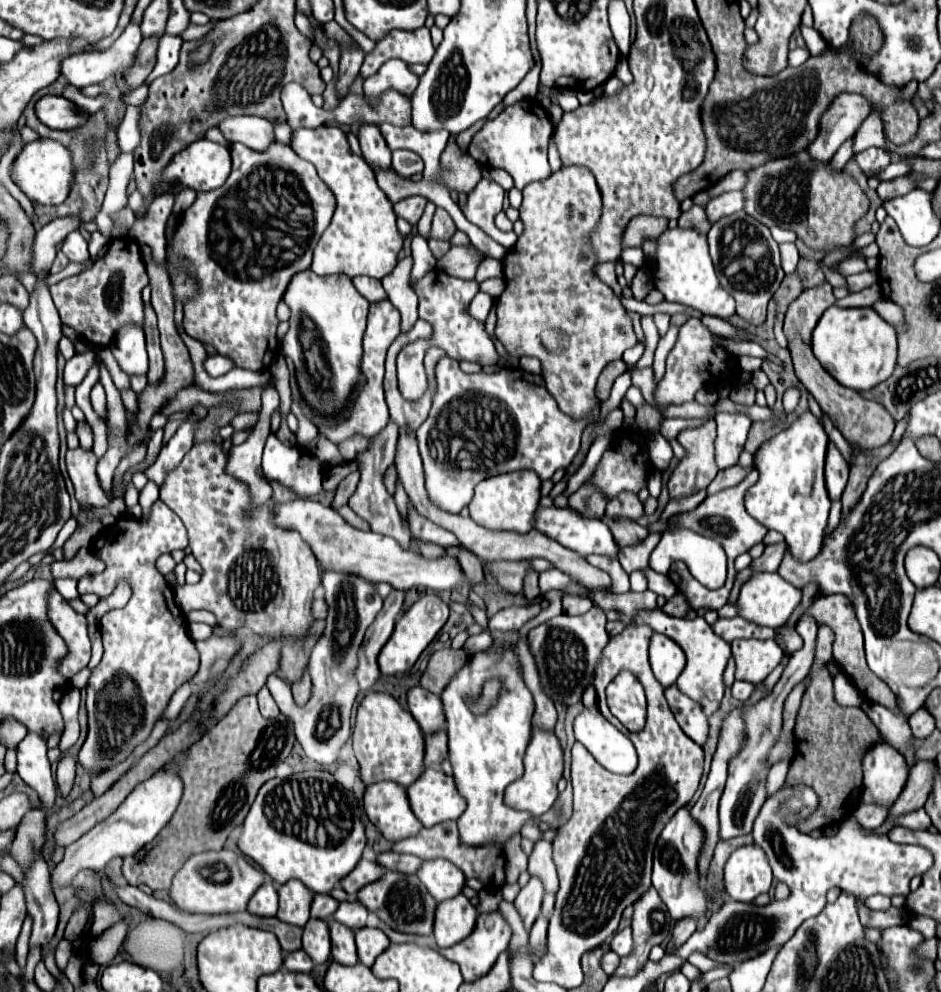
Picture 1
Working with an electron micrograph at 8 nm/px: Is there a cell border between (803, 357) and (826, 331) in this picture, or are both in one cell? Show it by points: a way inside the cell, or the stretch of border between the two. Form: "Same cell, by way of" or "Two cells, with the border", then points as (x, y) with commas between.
Two cells, with the border (811, 347), (815, 358), (839, 384), (842, 384), (845, 388), (862, 392)

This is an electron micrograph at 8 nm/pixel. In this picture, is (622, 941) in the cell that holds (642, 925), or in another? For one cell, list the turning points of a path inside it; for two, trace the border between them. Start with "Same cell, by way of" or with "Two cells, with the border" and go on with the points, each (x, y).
Two cells, with the border (620, 957), (630, 956), (632, 949), (634, 948), (632, 928), (630, 927)

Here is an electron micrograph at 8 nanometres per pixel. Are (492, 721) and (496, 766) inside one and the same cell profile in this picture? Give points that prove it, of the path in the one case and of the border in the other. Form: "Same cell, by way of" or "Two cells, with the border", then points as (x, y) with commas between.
Same cell, by way of (492, 737)

